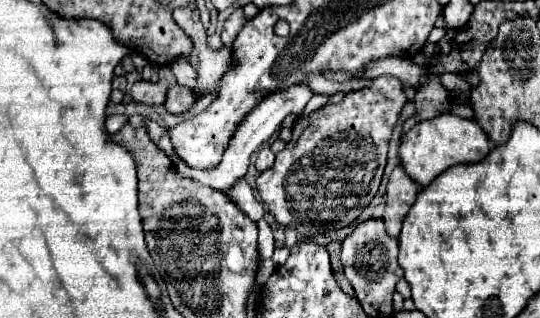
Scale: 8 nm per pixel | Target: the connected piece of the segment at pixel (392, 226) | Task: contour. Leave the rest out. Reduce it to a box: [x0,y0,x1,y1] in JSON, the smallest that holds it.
[384,167,420,237]

